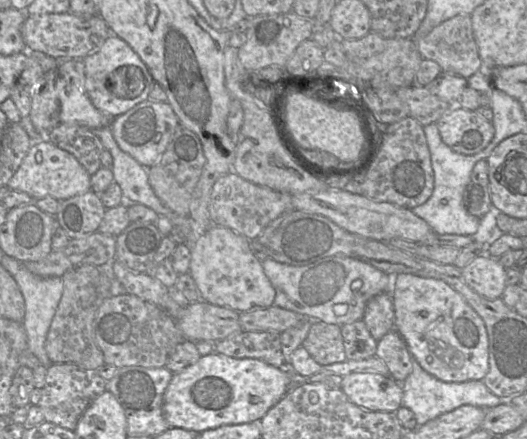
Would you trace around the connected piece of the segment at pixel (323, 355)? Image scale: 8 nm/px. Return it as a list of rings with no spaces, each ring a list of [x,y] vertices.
[[[311,320],[310,330],[302,346],[320,365],[346,361],[340,325]]]

